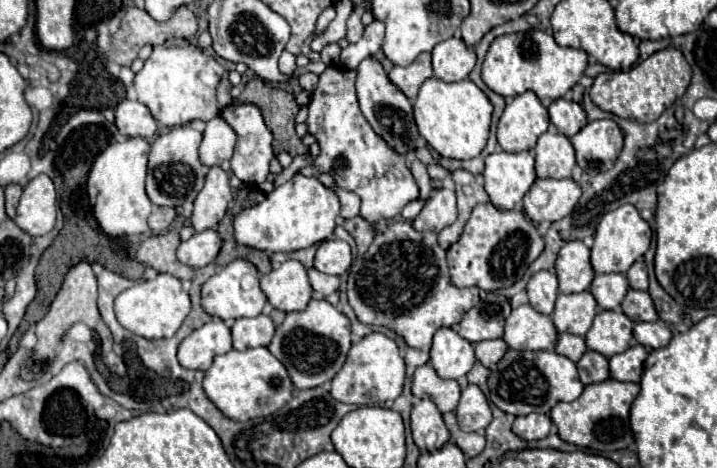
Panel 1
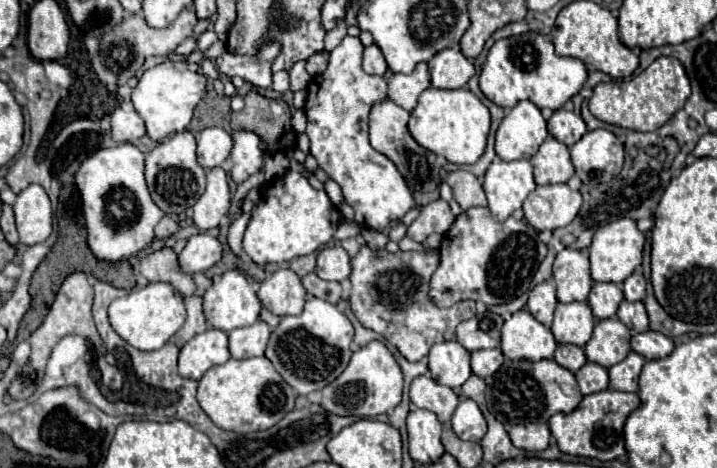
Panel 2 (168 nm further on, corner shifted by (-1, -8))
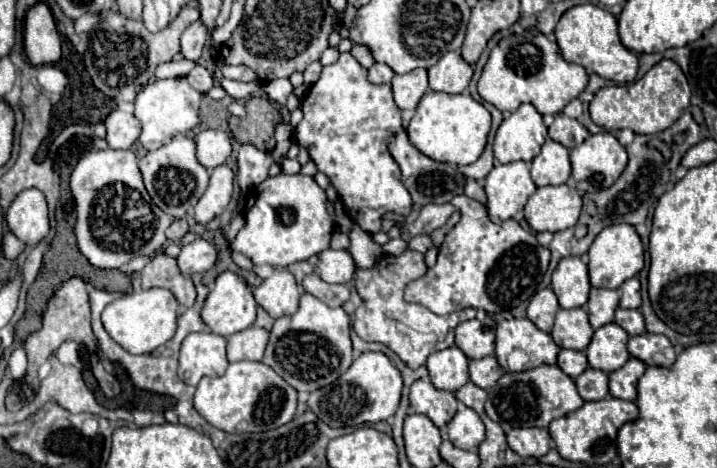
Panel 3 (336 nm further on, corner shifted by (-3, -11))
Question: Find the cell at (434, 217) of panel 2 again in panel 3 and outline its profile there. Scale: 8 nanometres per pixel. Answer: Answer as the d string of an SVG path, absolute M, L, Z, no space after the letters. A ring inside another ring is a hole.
M426 204L426 206L422 206L418 218L412 224L404 224L402 238L406 242L410 242L418 234L432 234L434 230L442 228L448 222L448 218L452 216L454 210L456 208L452 204Z

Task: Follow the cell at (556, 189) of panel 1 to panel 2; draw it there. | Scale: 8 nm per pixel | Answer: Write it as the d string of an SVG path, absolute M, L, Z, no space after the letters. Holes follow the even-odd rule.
M544 185L536 187L524 201L524 217L536 231L552 231L566 227L580 211L580 205L580 191L572 191L568 185Z

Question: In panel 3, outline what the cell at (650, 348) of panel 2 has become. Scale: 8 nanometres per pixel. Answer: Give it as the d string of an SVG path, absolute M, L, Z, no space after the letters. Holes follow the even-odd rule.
M644 332L628 340L628 350L646 366L672 366L676 360L674 346L664 334Z

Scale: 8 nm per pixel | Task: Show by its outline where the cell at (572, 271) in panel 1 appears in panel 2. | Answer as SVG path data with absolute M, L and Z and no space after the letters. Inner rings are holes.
M562 249L554 261L554 283L560 303L586 301L592 289L588 249Z

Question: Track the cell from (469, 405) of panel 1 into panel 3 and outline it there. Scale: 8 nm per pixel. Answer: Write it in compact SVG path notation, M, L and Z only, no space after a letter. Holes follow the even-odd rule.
M460 408L448 424L452 444L464 450L474 450L484 440L484 424L472 408Z

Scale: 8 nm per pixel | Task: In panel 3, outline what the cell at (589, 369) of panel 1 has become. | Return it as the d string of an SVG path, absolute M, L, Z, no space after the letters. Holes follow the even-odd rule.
M586 368L574 382L584 400L602 400L608 396L608 374L602 370Z

